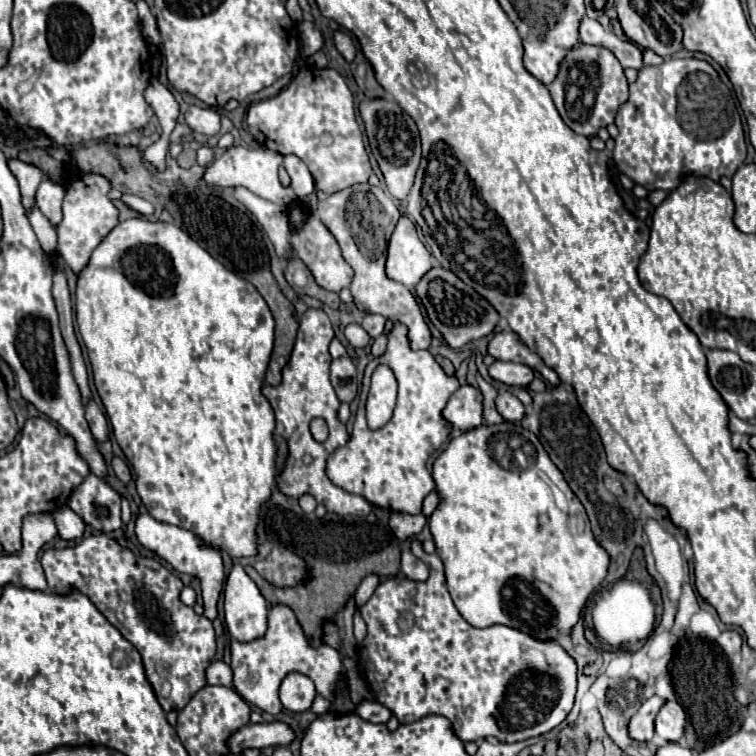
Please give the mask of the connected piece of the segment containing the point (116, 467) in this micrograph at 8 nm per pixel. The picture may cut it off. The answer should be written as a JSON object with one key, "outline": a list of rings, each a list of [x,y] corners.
{"outline":[[[114,456],[112,458],[112,470],[114,470],[114,474],[124,482],[124,484],[128,484],[130,482],[130,468],[126,466],[126,462],[122,460],[122,458],[118,458],[118,456]]]}

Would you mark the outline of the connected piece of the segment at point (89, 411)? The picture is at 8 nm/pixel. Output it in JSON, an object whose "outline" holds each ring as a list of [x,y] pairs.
{"outline":[[[90,400],[86,406],[86,420],[90,424],[90,430],[94,434],[96,440],[106,440],[108,438],[108,426],[106,426],[106,418],[102,414],[102,410],[98,408],[98,404],[94,400]]]}

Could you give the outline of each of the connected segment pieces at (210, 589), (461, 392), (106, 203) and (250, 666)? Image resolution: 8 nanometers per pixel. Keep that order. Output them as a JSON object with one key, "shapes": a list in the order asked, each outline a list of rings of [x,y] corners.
{"shapes":[[[[140,514],[138,516],[138,520],[136,520],[136,538],[144,548],[148,548],[148,550],[156,552],[160,558],[164,558],[174,570],[184,572],[184,574],[192,574],[202,582],[204,616],[208,620],[214,620],[216,618],[216,602],[218,602],[218,596],[220,596],[222,586],[224,586],[224,566],[222,566],[220,552],[210,548],[210,546],[202,546],[198,536],[190,534],[188,530],[158,522],[150,514]]],[[[470,384],[460,386],[444,408],[444,418],[456,430],[470,430],[482,424],[482,394]]],[[[76,174],[66,188],[64,218],[58,226],[58,250],[66,266],[70,266],[76,276],[86,268],[86,262],[90,262],[92,250],[118,224],[118,210],[106,196],[108,190],[110,182],[100,174]]],[[[270,606],[268,610],[268,630],[264,638],[258,638],[254,642],[236,642],[232,640],[232,670],[234,670],[234,690],[252,706],[278,714],[282,710],[282,704],[278,700],[278,688],[280,682],[288,672],[300,672],[314,680],[318,694],[324,698],[334,698],[334,684],[340,678],[342,662],[340,654],[332,646],[320,646],[318,650],[312,648],[304,636],[304,630],[296,618],[296,614],[288,606]]]]}

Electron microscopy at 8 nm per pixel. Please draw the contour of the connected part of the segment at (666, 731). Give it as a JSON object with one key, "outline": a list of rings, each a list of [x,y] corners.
{"outline":[[[670,700],[662,706],[656,718],[656,734],[662,740],[668,742],[680,742],[684,736],[684,726],[686,726],[686,712],[684,708],[676,702]]]}

